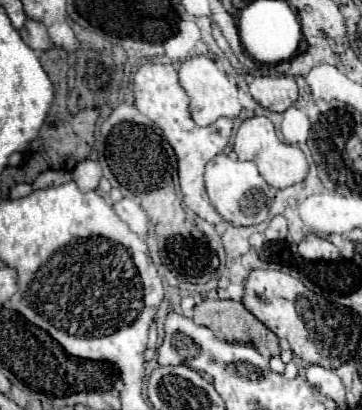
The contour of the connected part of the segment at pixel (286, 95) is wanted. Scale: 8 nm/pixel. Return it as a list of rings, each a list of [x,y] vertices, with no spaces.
[[[256,76],[250,80],[250,94],[260,106],[284,112],[298,98],[298,84],[292,76]]]

